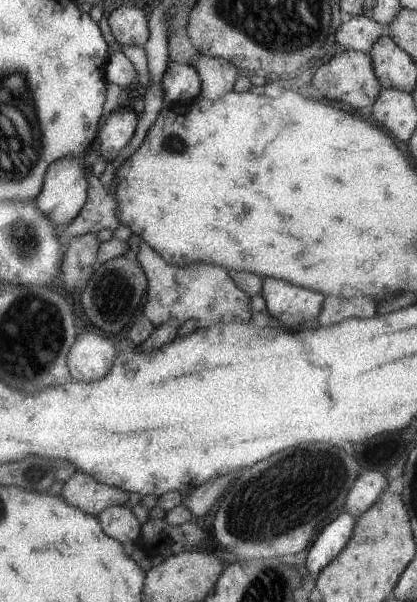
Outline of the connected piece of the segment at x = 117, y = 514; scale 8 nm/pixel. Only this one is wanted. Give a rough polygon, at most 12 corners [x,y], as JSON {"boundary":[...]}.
{"boundary":[[125,506],[96,517],[108,537],[137,544],[141,525]]}

